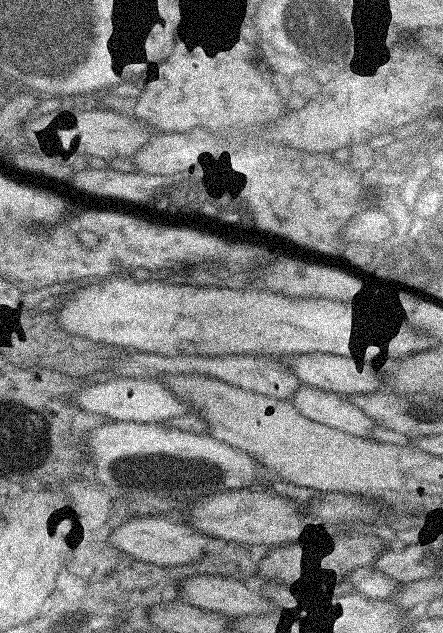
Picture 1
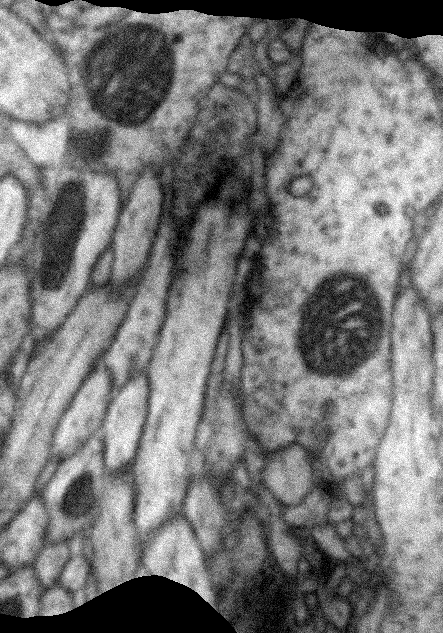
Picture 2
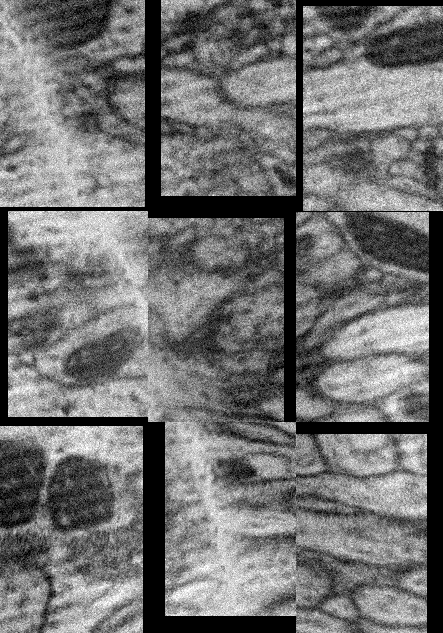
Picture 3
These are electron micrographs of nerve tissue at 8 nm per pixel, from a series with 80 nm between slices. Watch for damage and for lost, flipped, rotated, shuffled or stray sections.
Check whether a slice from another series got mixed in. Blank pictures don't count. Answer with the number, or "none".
none

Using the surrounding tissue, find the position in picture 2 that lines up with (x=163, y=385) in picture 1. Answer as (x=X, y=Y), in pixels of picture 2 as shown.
(x=148, y=237)

